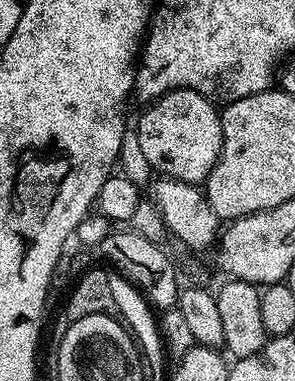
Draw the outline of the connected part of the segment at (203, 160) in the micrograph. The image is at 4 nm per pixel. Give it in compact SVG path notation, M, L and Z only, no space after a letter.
M176 88L165 96L159 96L145 108L148 109L134 124L134 131L153 173L163 174L170 180L203 185L218 162L224 141L217 105L194 90Z

